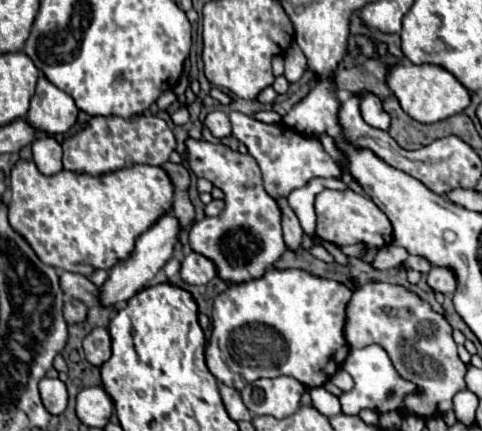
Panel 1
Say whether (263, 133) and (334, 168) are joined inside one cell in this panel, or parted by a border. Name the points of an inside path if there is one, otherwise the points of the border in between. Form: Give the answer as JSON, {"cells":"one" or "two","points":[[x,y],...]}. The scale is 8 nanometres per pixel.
{"cells":"one","points":[[296,151],[312,159],[326,168]]}

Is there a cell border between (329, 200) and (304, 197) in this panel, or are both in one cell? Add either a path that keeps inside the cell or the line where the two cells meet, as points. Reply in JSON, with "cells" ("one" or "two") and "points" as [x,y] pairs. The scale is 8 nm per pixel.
{"cells":"two","points":[[317,235],[315,230],[315,198],[318,196],[318,193],[321,193],[323,190],[326,189]]}

